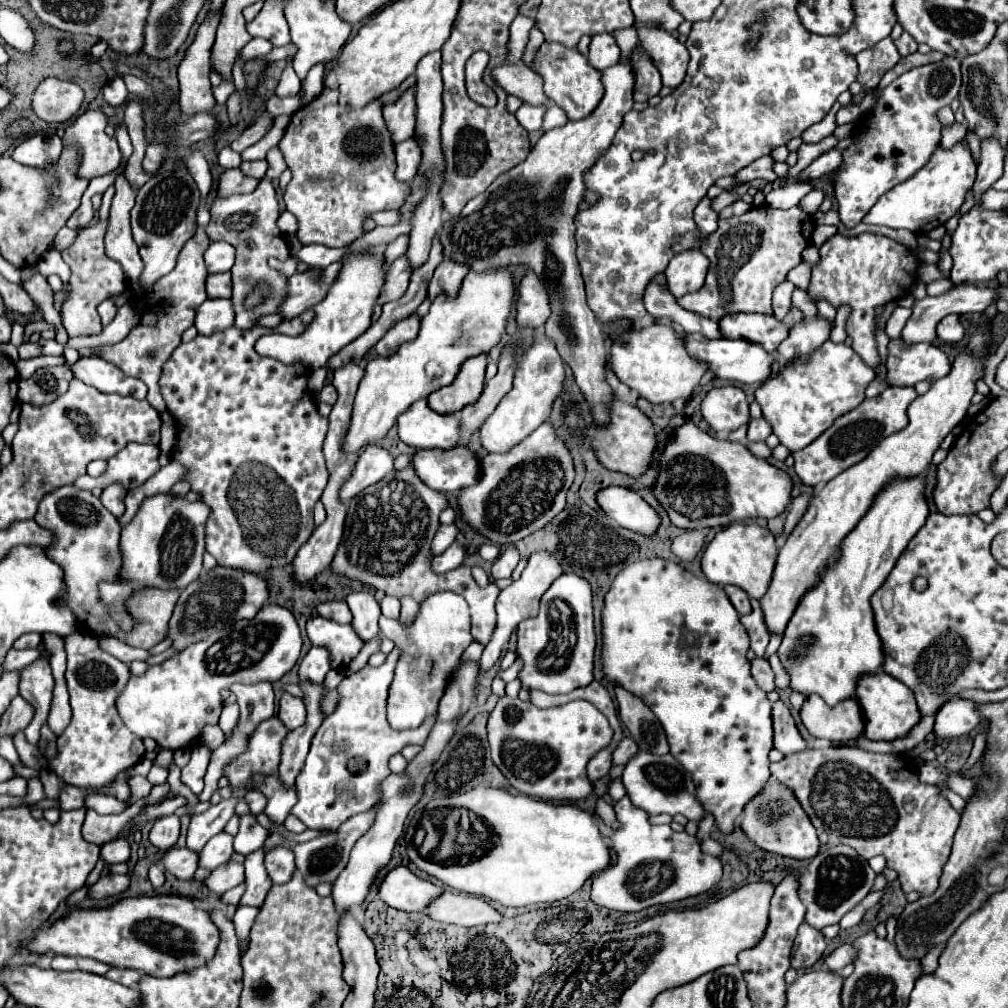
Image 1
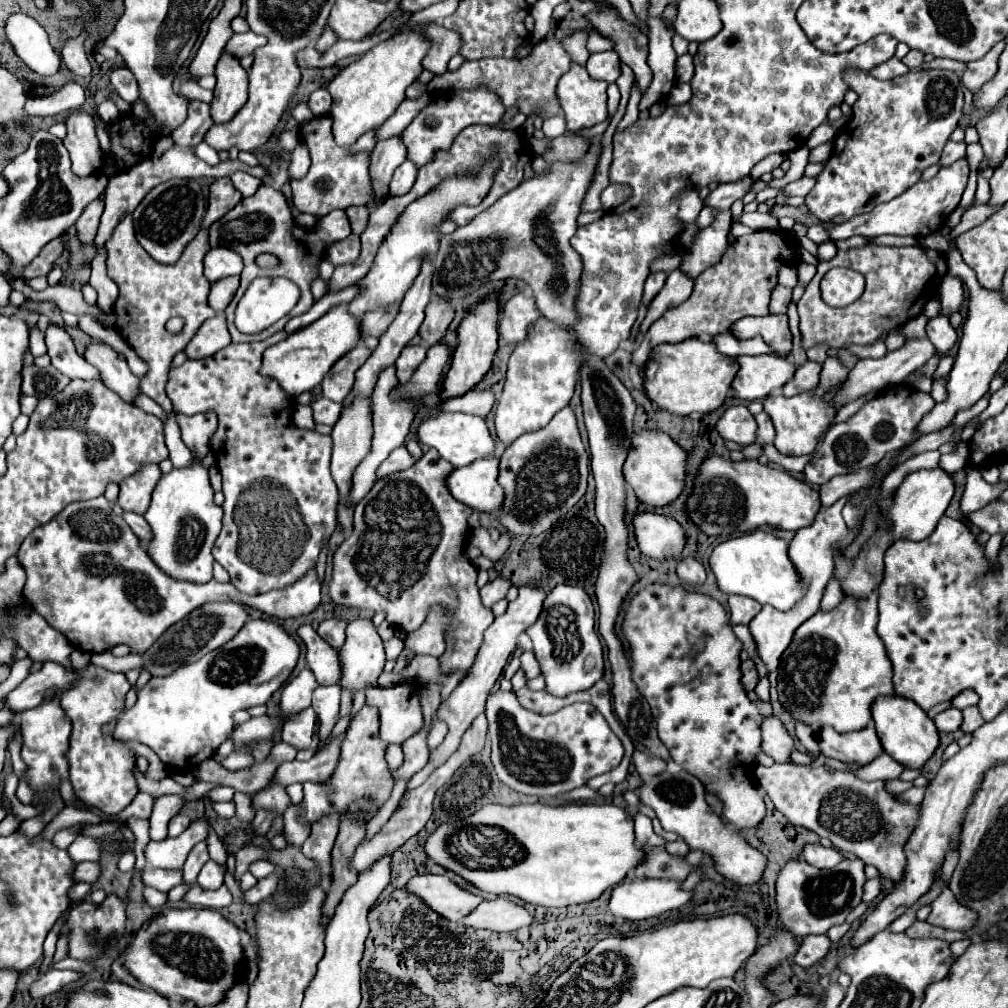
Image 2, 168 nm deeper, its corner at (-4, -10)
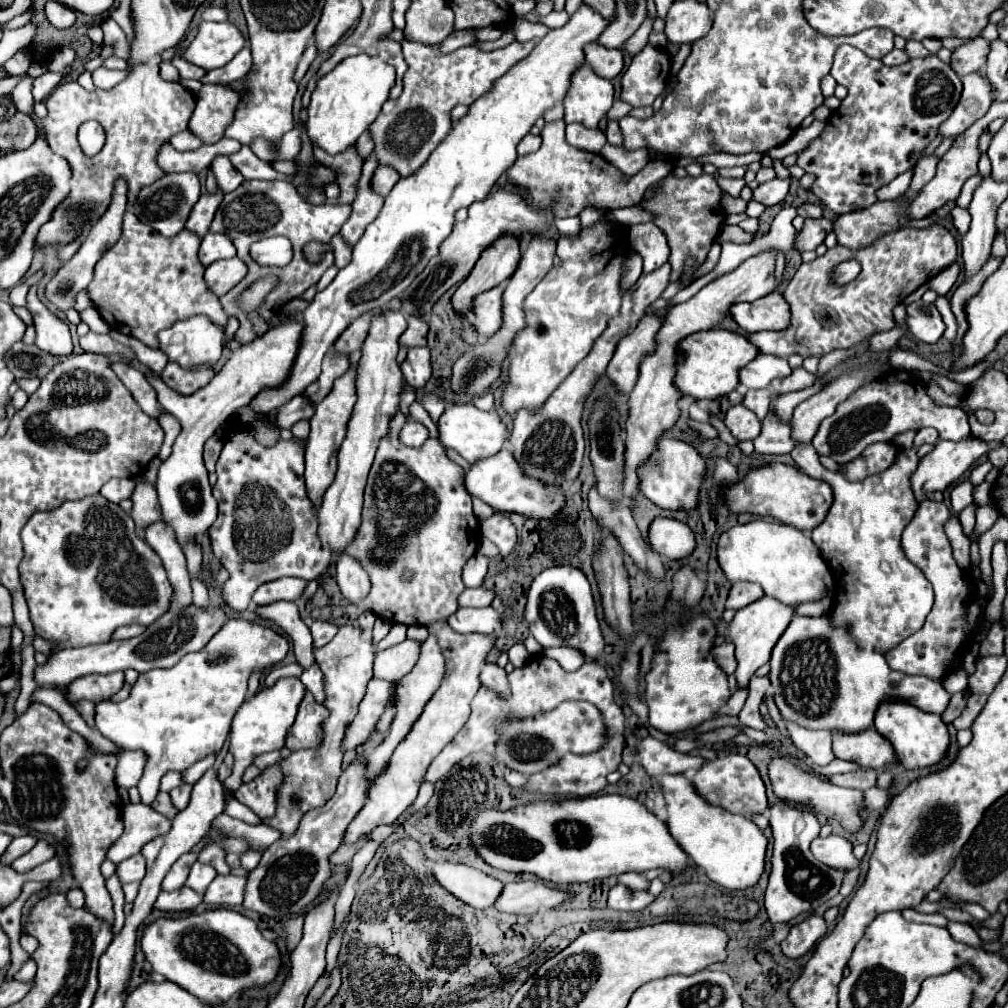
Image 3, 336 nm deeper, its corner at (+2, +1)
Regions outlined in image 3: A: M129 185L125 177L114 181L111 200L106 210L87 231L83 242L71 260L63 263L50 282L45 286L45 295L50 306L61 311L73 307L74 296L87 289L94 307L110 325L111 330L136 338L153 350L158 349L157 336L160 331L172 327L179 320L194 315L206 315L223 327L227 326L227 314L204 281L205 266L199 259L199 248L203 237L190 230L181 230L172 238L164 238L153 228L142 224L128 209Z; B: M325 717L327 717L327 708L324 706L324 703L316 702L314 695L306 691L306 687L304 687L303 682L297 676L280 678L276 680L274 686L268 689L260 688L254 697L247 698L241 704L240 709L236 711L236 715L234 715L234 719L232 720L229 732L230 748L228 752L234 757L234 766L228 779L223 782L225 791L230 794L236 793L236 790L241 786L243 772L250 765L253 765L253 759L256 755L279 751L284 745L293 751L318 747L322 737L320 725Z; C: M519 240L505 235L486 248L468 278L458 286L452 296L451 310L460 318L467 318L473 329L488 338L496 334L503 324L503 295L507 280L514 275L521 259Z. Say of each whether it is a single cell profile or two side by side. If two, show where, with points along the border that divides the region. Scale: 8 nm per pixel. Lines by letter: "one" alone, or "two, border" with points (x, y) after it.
A: two, border (127, 207), (122, 215), (120, 233), (94, 264), (87, 288)
B: two, border (306, 691), (297, 707), (294, 720), (286, 732), (285, 744)
C: two, border (505, 284), (502, 282), (479, 294), (473, 301), (472, 313), (469, 318)

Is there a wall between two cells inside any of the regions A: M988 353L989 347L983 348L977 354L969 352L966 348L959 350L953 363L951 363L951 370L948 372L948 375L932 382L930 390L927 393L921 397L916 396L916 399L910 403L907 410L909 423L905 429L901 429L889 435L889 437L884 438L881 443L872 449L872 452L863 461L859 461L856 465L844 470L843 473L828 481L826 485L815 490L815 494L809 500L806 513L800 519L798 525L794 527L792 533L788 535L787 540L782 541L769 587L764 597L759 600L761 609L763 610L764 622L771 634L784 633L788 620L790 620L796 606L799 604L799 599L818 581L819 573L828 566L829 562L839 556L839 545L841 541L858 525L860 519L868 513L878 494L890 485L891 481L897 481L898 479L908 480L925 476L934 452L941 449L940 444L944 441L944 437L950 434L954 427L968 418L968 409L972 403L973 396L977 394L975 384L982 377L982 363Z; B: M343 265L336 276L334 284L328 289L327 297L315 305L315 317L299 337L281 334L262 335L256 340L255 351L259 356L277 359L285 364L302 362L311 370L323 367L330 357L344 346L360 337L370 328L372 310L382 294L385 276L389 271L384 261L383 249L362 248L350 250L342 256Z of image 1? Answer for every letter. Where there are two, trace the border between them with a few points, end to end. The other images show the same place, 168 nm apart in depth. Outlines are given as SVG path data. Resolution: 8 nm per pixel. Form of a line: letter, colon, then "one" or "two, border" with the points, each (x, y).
A: one
B: one

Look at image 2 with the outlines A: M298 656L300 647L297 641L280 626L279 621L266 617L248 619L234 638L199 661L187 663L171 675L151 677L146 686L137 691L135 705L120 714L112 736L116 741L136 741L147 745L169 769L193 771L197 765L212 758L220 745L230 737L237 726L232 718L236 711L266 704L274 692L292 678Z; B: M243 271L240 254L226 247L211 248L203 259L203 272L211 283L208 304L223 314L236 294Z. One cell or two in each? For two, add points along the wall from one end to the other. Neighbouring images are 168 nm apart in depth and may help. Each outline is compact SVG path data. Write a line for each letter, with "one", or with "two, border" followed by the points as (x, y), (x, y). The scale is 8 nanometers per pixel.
A: one
B: two, border (239, 276), (237, 274), (223, 276), (211, 284)

